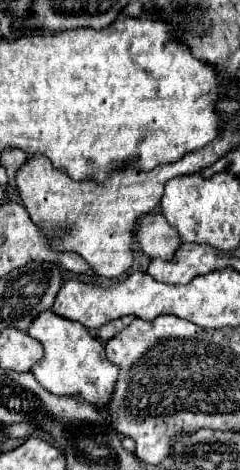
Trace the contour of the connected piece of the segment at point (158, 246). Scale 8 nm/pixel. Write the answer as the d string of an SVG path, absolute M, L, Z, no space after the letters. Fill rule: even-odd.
M161 213L141 217L133 229L133 239L139 245L139 251L151 259L171 259L175 249L181 245L177 231Z

